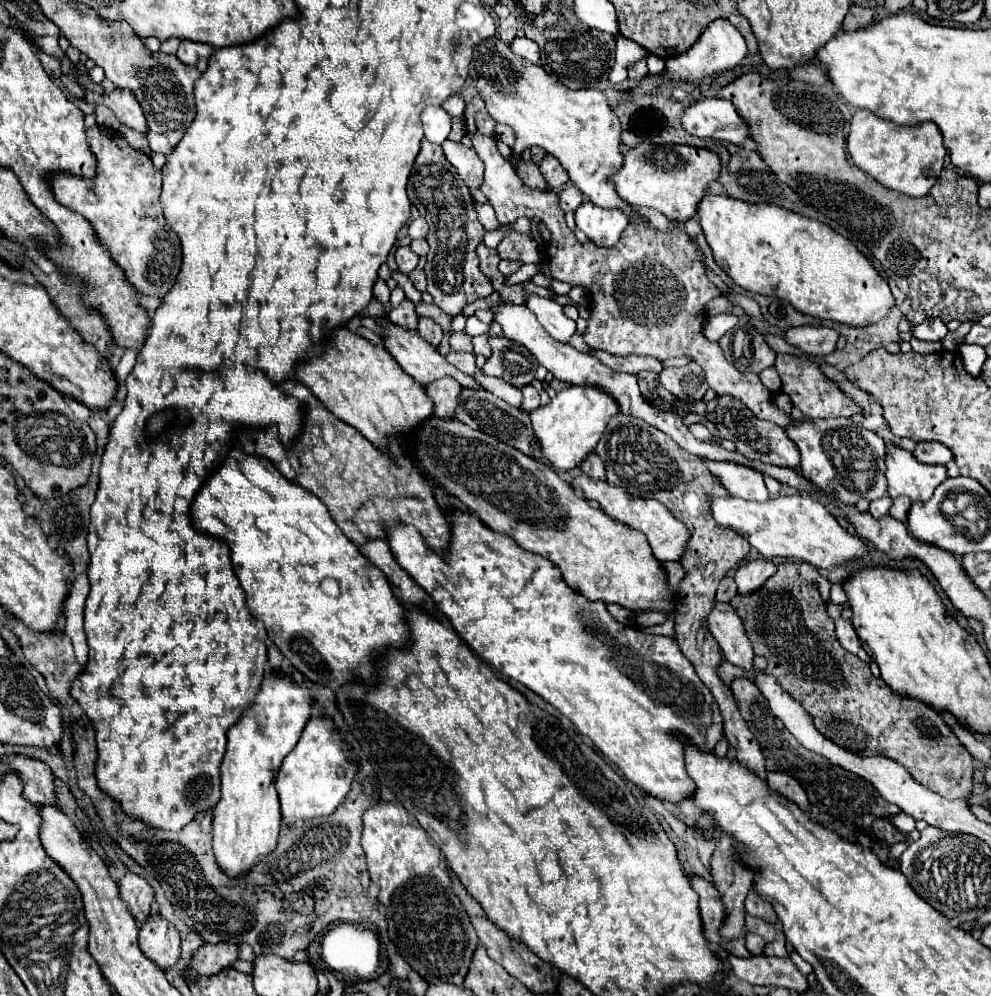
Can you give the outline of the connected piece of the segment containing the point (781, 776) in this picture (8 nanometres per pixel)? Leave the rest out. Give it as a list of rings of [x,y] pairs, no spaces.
[[[769,773],[767,775],[769,789],[777,791],[791,803],[795,803],[803,813],[811,813],[811,805],[807,801],[807,793],[803,793],[803,787],[793,777],[787,777],[785,773]]]

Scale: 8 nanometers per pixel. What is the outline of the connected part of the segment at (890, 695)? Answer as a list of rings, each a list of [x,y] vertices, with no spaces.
[[[781,563],[777,567],[777,573],[759,589],[759,593],[753,593],[751,597],[735,597],[731,601],[731,607],[735,607],[737,615],[741,617],[747,635],[753,643],[753,649],[757,655],[763,655],[769,665],[767,671],[777,677],[779,685],[791,693],[813,717],[815,727],[827,735],[831,741],[841,745],[843,749],[849,749],[857,755],[885,755],[897,763],[901,763],[905,769],[911,769],[913,777],[927,785],[929,789],[935,789],[935,793],[949,797],[949,799],[969,799],[973,797],[973,757],[971,753],[961,745],[957,735],[951,731],[951,727],[941,719],[941,715],[917,701],[903,699],[897,693],[891,691],[891,687],[881,687],[881,679],[873,677],[869,665],[855,657],[853,653],[845,651],[835,637],[835,625],[829,617],[827,609],[823,607],[823,599],[815,585],[805,583],[797,573],[797,563]]]

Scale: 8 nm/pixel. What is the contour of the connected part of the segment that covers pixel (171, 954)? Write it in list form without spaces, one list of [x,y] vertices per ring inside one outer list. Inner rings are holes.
[[[151,915],[139,931],[139,947],[163,971],[173,967],[181,957],[179,931],[161,915]]]

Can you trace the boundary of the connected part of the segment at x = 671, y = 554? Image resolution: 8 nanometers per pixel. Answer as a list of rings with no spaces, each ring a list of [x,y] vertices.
[[[571,469],[571,475],[575,477],[575,483],[573,487],[577,491],[581,491],[587,499],[595,499],[599,501],[601,509],[613,519],[613,521],[619,521],[631,529],[637,529],[641,533],[647,535],[649,539],[649,545],[655,553],[655,557],[659,561],[681,561],[683,553],[685,553],[685,545],[687,545],[687,539],[689,539],[689,531],[687,527],[673,517],[673,513],[669,509],[665,509],[665,505],[661,505],[659,501],[655,499],[637,499],[637,497],[631,497],[627,491],[619,489],[619,487],[611,487],[607,485],[607,481],[591,481],[589,477],[583,477],[581,469]]]

